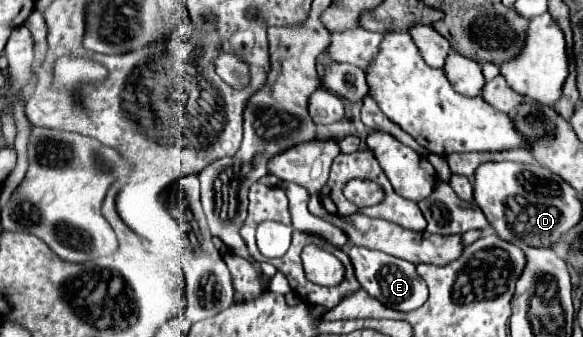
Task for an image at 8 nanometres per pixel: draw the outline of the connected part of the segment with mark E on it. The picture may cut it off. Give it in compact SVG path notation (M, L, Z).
M352 246L348 250L348 256L354 264L354 272L356 272L360 286L372 298L380 300L384 306L394 308L394 310L402 310L402 312L410 312L410 310L420 308L428 300L426 282L418 276L416 266L412 262L406 262L402 258L394 258L394 256L378 252L378 250L368 250L362 246Z

